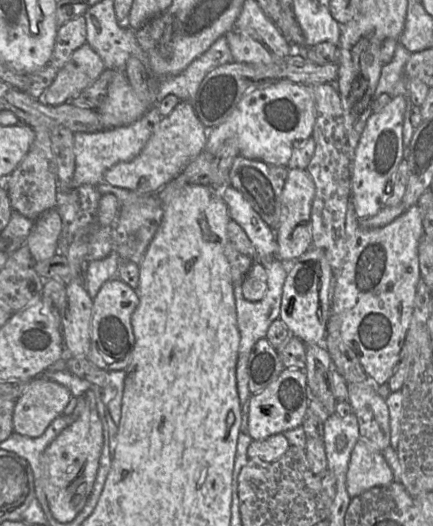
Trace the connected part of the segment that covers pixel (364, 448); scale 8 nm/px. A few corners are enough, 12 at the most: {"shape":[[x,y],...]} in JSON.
{"shape":[[354,445],[346,474],[351,498],[394,480],[382,453]]}

